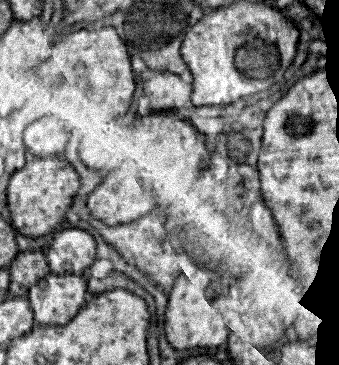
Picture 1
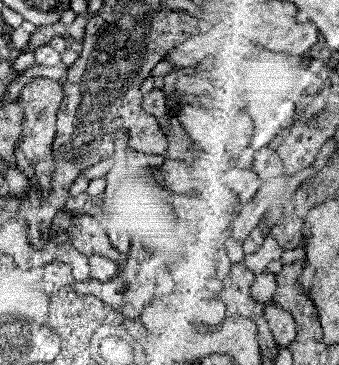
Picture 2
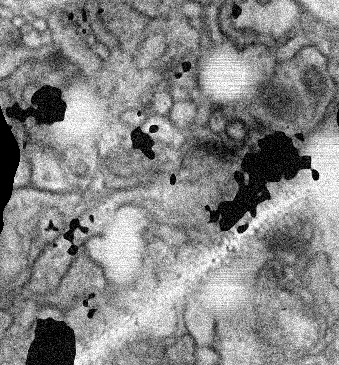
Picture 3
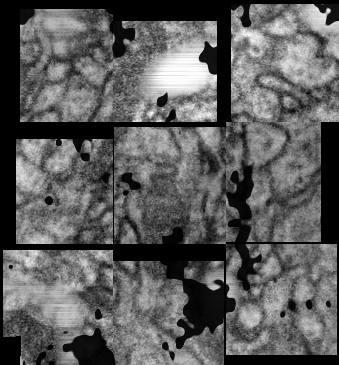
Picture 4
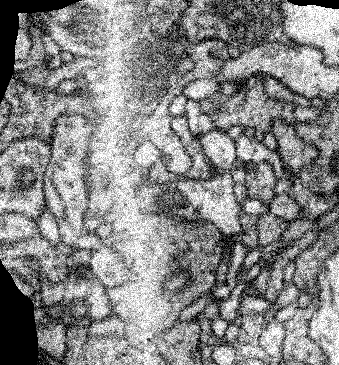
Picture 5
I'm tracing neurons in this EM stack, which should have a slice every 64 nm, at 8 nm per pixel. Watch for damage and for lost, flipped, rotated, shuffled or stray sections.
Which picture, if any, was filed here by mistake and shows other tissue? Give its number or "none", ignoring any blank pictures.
1

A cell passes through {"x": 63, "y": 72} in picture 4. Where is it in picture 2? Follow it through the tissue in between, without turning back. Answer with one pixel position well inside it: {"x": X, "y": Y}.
{"x": 25, "y": 60}

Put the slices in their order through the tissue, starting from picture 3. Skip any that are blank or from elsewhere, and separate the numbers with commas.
3, 5, 2, 4

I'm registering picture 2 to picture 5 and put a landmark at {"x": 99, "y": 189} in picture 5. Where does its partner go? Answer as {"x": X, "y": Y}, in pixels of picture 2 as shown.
{"x": 68, "y": 157}

